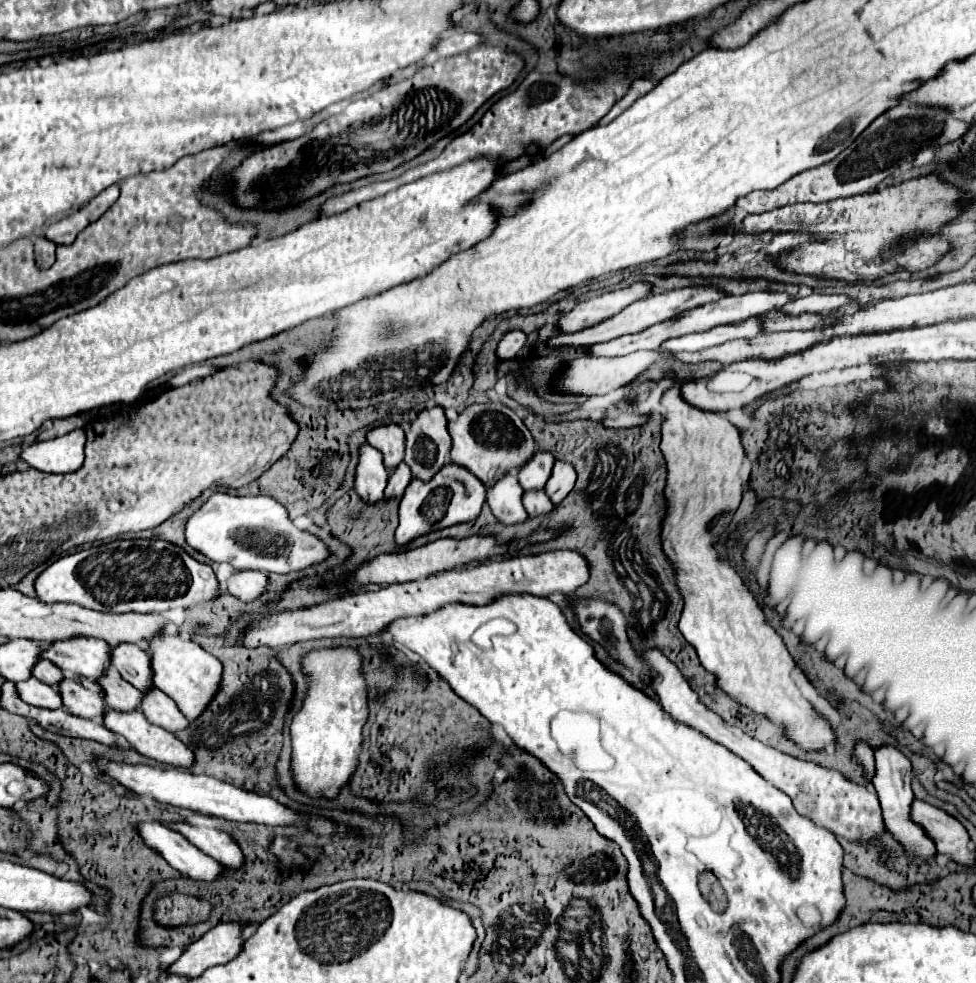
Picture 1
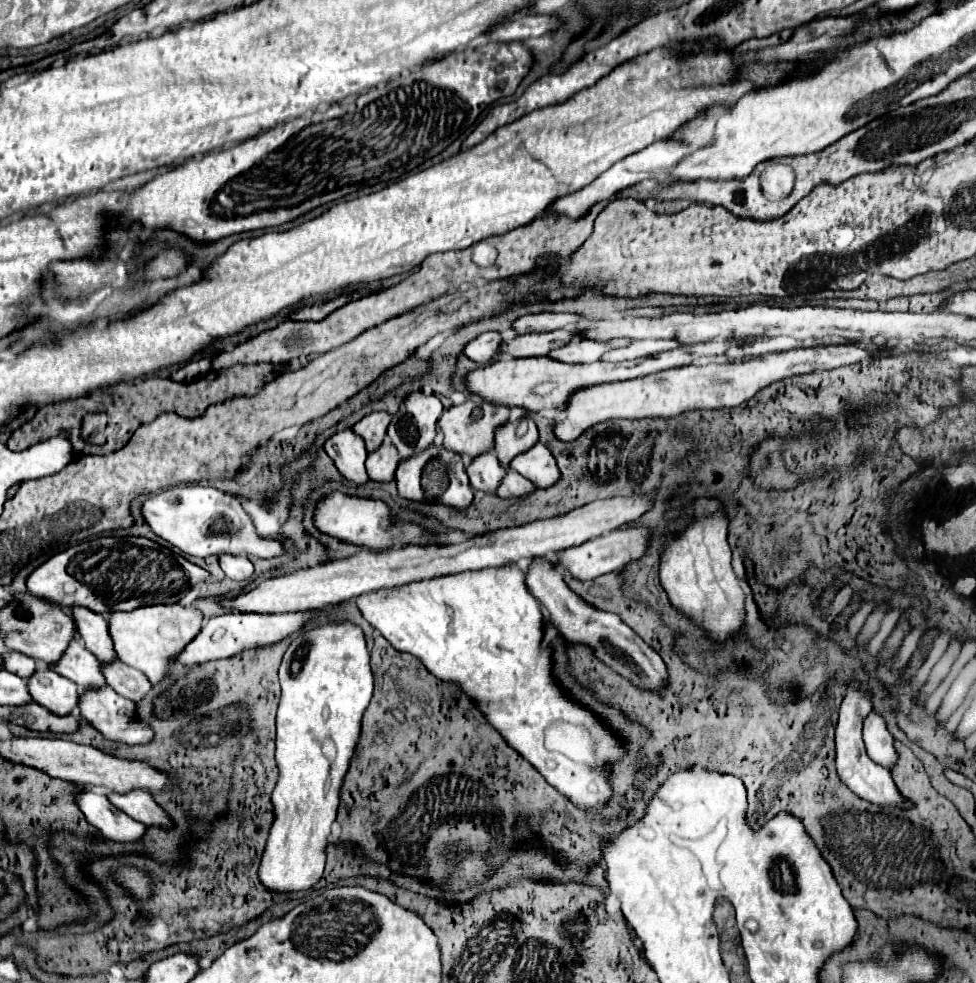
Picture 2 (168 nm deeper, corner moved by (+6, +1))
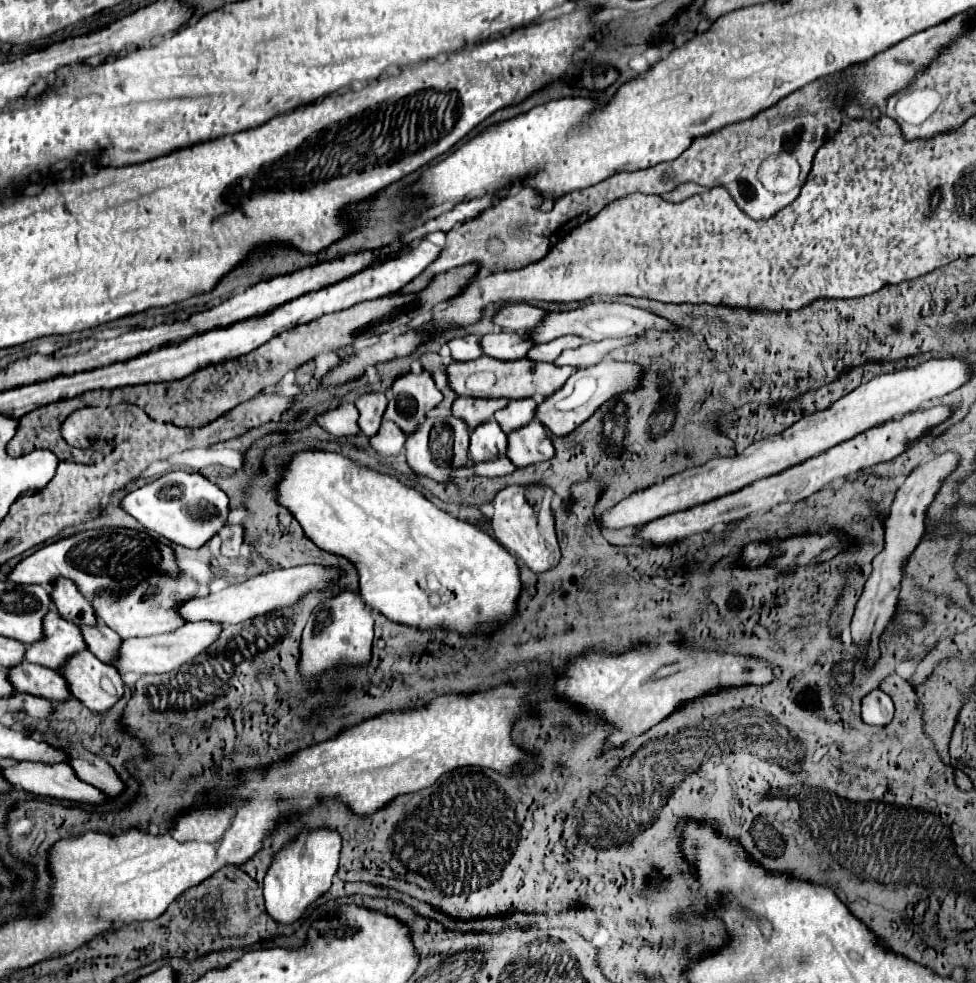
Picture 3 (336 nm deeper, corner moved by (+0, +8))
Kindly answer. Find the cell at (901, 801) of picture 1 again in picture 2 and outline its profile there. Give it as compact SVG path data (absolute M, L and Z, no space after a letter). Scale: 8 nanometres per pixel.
M871 712L865 720L865 728L863 728L863 740L865 740L865 748L867 754L873 762L885 766L885 768L893 768L897 764L897 750L893 744L893 736L889 734L885 720Z

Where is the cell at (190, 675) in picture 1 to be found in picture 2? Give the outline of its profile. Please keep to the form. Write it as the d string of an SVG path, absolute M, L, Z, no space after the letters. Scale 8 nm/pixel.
M177 604L141 606L131 612L117 612L109 620L109 632L117 648L117 658L123 664L141 670L153 686L157 686L169 674L169 668L177 654L197 636L201 626L203 616L199 610L185 610Z

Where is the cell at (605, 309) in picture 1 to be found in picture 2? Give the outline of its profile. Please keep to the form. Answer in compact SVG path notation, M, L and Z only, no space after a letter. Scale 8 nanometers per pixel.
M539 312L539 314L525 314L513 322L513 328L521 334L527 332L551 332L551 330L565 330L575 328L583 320L583 314L577 312Z

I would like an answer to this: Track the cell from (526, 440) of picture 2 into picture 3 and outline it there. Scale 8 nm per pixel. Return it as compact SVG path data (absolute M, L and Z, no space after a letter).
M527 397L527 399L515 399L509 401L509 405L505 409L495 411L495 421L501 425L501 429L507 433L507 429L519 429L519 425L527 425L527 421L533 419L533 411L535 411L535 399Z

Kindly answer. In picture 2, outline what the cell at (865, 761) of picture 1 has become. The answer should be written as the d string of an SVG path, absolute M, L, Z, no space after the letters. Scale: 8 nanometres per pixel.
M849 686L847 694L841 702L841 710L839 710L839 722L837 722L837 732L835 732L835 746L837 746L837 774L841 778L841 782L859 798L881 806L881 808L897 808L897 810L909 810L913 808L913 802L907 800L895 786L891 772L881 768L881 764L875 764L873 760L869 760L865 746L863 746L863 738L861 738L861 730L863 730L863 722L867 718L867 714L871 712L871 700L861 694L857 690L857 686Z

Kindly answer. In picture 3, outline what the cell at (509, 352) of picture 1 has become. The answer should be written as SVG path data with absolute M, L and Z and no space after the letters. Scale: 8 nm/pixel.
M475 335L453 339L447 345L451 349L453 361L473 361L481 355L479 353L479 337L475 337Z

